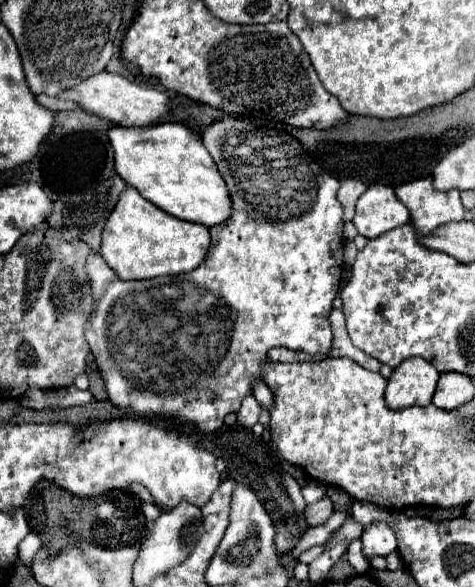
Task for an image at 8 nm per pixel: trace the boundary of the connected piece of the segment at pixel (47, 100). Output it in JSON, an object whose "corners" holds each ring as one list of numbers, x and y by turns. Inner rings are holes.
{"corners":[[37,94,35,100,37,100,43,108,53,110,53,112,55,112,55,110,73,110,73,108,77,108,77,104,73,104,73,102,59,100,59,98,51,98,51,96,45,96,45,94]]}

